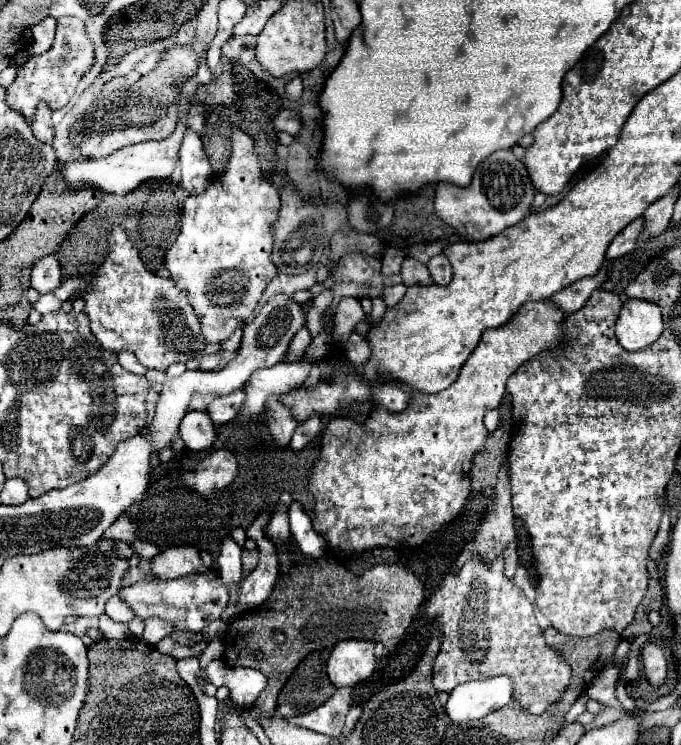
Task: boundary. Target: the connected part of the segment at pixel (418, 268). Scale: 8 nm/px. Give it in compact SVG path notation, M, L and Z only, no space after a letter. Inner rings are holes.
M406 258L402 264L402 282L406 286L430 286L432 278L422 262L418 262L416 258Z

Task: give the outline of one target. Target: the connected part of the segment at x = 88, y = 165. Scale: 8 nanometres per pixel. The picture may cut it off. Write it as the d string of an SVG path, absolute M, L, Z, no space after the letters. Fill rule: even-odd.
M202 58L196 76L184 84L182 94L180 95L180 122L174 130L174 134L170 134L164 140L158 142L140 142L128 148L122 148L106 158L98 158L92 162L66 162L62 168L62 176L72 184L72 186L80 186L80 184L90 184L90 186L100 186L102 192L108 194L128 194L134 188L138 188L142 182L148 180L168 180L176 168L178 162L178 152L180 152L180 144L184 138L186 128L187 110L189 109L190 98L198 84L208 84L211 82L213 73L207 66L206 58Z

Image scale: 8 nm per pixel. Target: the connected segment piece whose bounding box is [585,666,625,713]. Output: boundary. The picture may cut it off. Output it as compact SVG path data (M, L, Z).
M615 666L602 669L602 672L588 685L585 693L589 698L602 704L620 708L625 713L621 703L615 696L615 686L618 681L619 669Z

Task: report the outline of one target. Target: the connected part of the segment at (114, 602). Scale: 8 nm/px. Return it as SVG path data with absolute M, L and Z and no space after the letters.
M112 596L108 602L106 602L106 614L116 620L116 622L132 622L136 618L136 614L132 614L132 610L118 598L118 596Z

